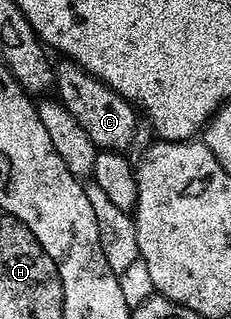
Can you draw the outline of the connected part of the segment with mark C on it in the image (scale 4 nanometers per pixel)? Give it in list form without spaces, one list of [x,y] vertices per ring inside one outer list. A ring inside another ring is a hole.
[[[61,58],[55,64],[56,81],[54,84],[55,94],[70,113],[78,120],[78,125],[86,131],[93,145],[101,151],[127,152],[128,146],[134,138],[134,131],[138,126],[137,108],[133,107],[128,100],[120,96],[117,91],[110,89],[98,77],[94,77],[84,67],[79,67],[70,59]]]

